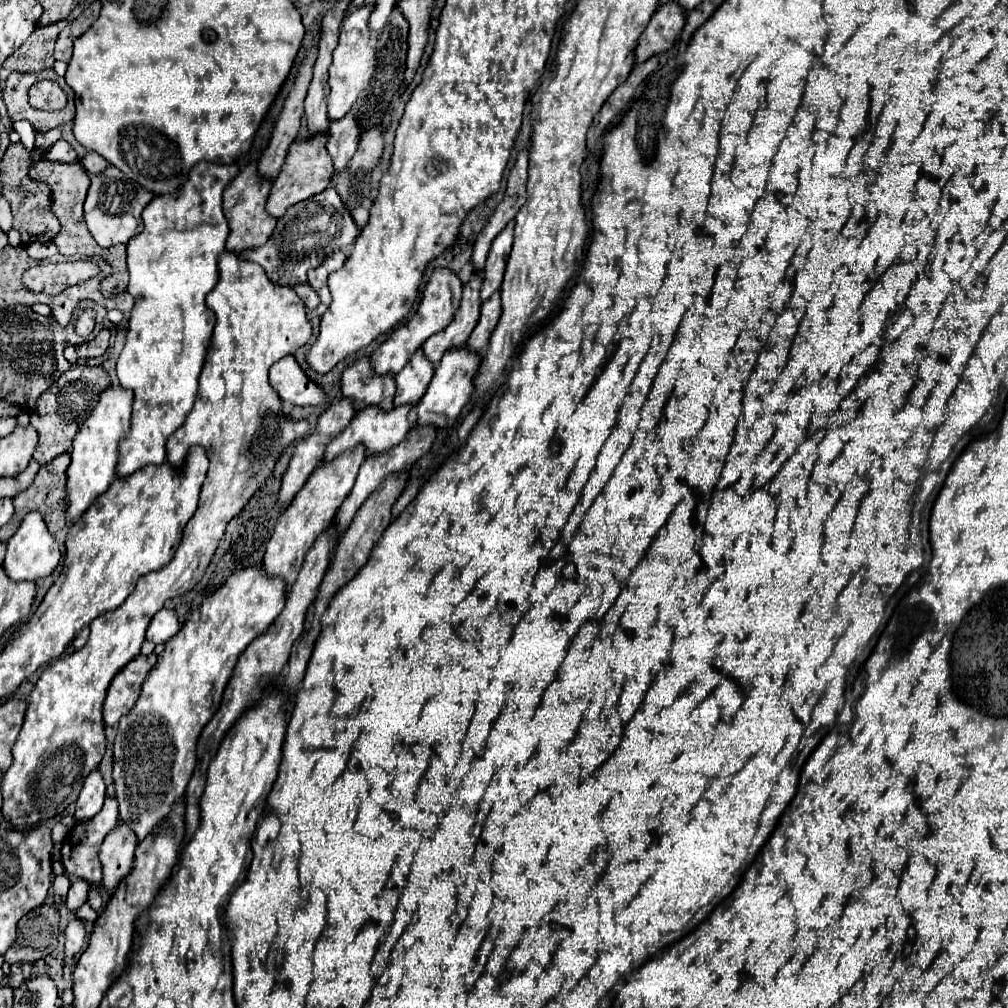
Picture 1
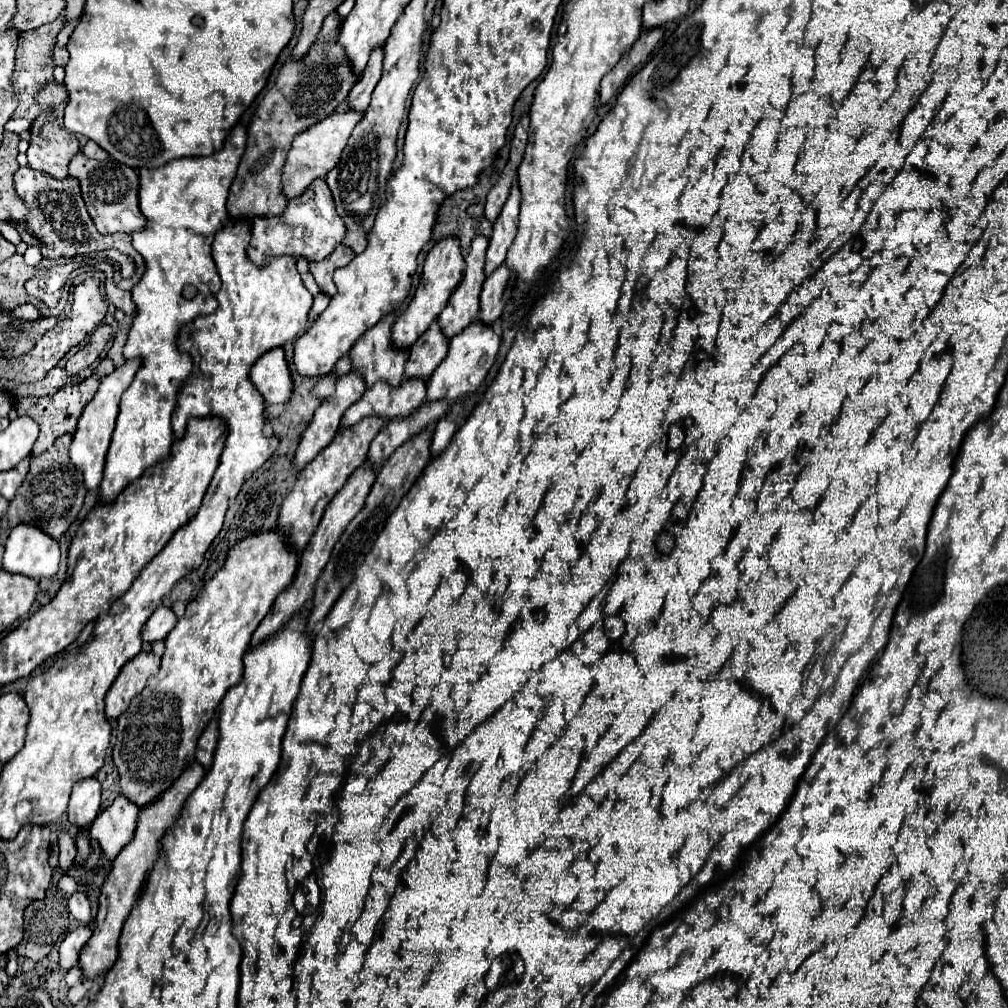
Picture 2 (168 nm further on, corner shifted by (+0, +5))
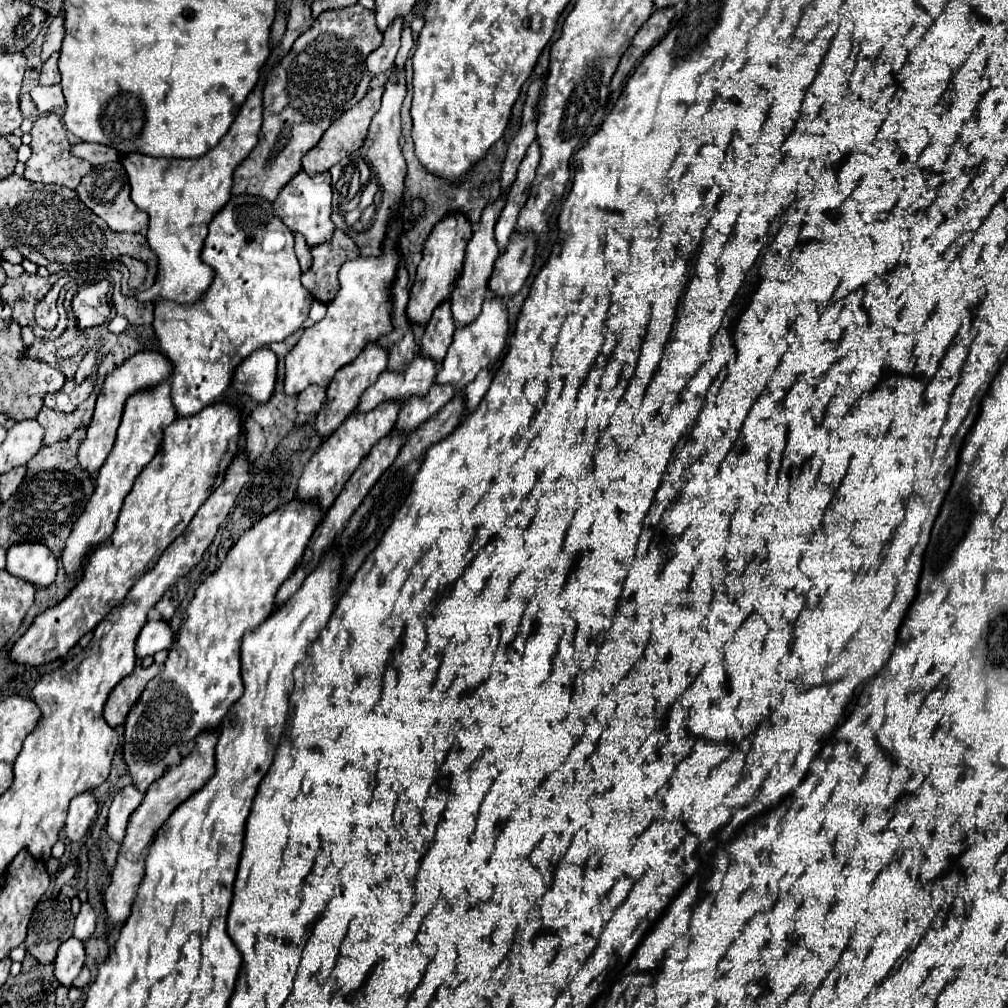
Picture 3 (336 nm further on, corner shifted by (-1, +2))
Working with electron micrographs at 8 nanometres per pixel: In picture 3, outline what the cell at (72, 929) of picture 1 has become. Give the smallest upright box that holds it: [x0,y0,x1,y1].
[54,937,84,985]

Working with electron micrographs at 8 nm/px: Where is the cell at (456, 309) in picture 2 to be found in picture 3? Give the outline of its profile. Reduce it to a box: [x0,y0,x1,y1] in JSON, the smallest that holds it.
[450,195,504,325]

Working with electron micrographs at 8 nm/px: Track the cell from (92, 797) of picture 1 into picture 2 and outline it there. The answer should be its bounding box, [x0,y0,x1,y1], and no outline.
[69,778,101,828]

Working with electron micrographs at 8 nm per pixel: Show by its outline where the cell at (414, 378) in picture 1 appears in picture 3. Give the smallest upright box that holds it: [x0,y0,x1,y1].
[420,301,456,363]

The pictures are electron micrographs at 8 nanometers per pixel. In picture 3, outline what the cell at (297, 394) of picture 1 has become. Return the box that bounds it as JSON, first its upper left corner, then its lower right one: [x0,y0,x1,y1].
[232,347,278,403]

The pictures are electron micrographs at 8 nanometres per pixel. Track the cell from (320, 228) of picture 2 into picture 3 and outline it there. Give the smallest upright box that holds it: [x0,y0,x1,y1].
[274,173,334,247]

